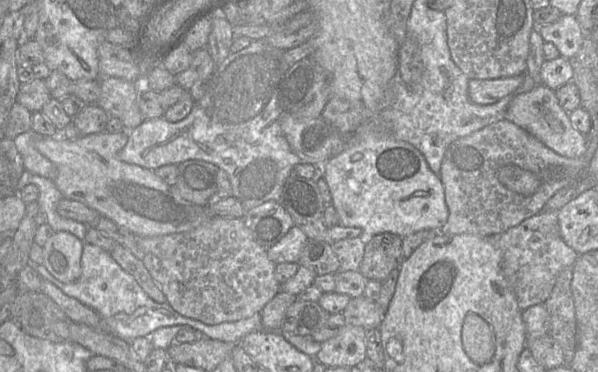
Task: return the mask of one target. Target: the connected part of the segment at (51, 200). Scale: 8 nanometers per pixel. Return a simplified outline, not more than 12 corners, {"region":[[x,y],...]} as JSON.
{"region":[[25,170],[16,185],[38,187],[37,202],[54,231],[83,242],[89,226],[58,214],[63,195],[54,180]]}

